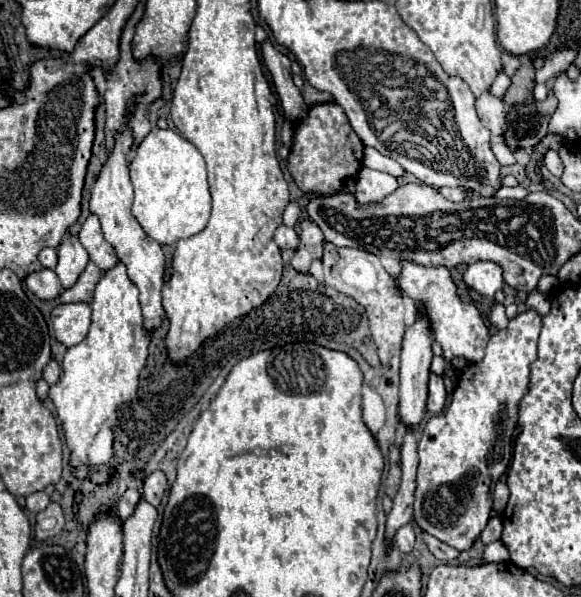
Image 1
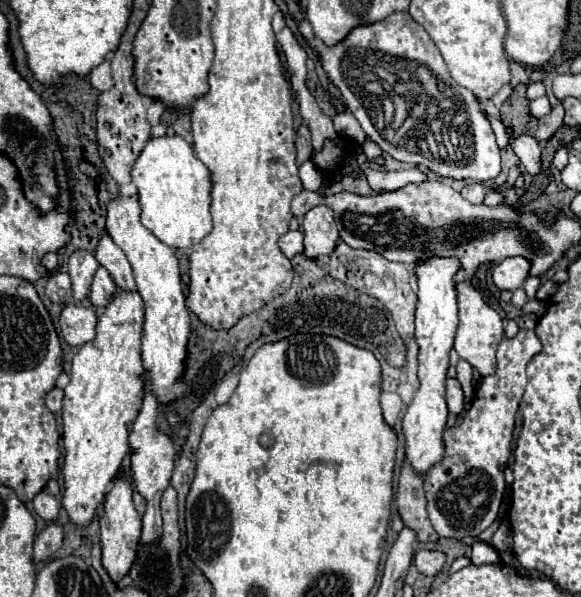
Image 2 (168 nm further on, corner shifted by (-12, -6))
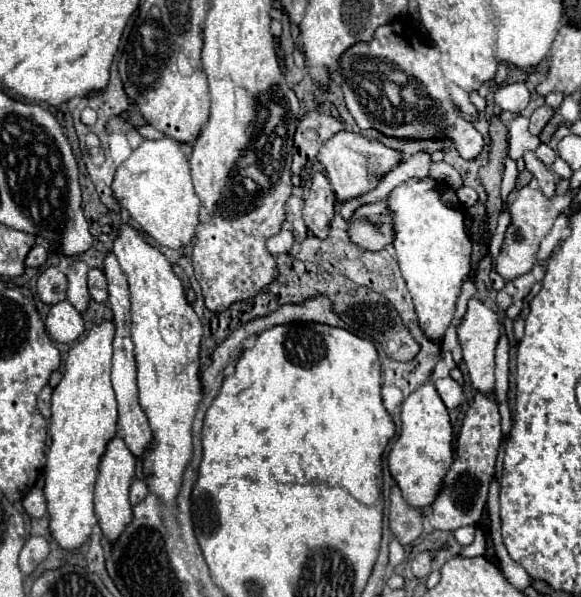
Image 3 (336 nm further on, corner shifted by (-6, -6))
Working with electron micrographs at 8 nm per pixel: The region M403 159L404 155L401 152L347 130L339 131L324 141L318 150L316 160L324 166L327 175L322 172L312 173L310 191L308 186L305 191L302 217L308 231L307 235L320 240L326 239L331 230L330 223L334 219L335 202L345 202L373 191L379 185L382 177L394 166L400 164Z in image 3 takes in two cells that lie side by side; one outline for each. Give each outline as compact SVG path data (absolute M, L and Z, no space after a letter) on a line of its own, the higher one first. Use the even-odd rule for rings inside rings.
M342 130L339 131L320 146L316 160L321 163L326 170L327 179L330 180L335 191L336 201L345 202L349 199L365 195L369 191L376 189L380 180L394 166L400 164L404 159L401 152L389 149L377 141L366 139L357 133Z
M314 172L310 175L312 177L312 185L310 185L310 191L307 189L305 191L305 200L304 200L304 208L302 209L302 217L304 218L304 224L306 224L306 228L308 231L308 236L317 237L320 240L326 239L329 235L329 232L331 230L330 223L332 219L334 219L334 205L336 202L335 198L335 191L332 188L332 184L330 183L330 180L327 179L327 176L323 174L322 172Z

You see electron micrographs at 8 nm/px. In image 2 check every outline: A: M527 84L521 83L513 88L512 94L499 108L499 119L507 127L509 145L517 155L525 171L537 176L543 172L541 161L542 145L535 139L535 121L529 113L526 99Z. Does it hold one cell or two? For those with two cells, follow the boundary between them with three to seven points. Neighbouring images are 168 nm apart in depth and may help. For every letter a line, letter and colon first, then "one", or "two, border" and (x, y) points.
A: two, border (507, 129), (511, 131), (510, 134), (512, 136), (519, 134), (534, 136)

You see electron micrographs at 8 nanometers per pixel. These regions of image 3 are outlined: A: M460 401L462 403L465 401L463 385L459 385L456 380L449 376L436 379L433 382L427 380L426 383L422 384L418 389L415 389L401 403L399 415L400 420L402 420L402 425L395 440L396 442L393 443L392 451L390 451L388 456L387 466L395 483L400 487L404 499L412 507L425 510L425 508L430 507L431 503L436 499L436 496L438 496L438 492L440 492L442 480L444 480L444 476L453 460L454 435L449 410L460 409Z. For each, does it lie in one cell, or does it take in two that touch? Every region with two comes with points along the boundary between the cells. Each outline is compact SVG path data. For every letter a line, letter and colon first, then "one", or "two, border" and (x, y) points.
A: two, border (433, 381), (437, 394), (443, 404), (449, 409)

